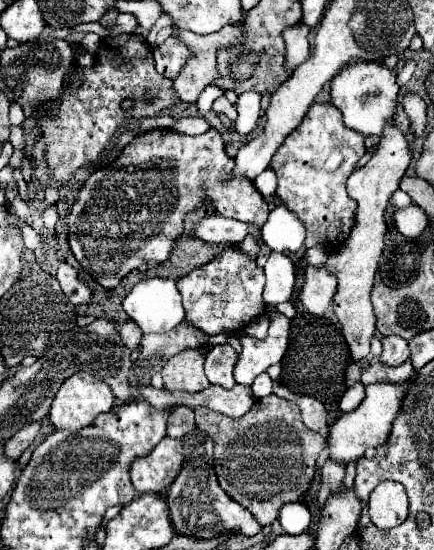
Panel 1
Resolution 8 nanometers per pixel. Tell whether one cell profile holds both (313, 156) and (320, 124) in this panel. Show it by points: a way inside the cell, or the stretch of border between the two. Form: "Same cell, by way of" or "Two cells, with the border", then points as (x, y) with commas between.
Same cell, by way of (315, 140)

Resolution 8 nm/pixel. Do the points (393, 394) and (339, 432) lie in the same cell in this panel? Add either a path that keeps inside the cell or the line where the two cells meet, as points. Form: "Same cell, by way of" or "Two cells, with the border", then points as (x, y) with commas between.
Same cell, by way of (351, 431)

